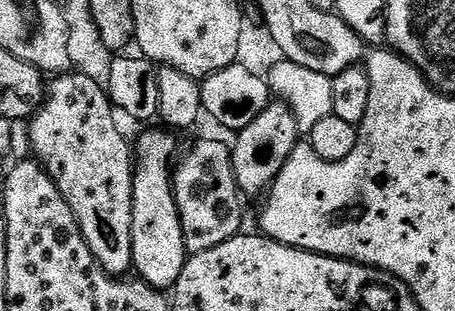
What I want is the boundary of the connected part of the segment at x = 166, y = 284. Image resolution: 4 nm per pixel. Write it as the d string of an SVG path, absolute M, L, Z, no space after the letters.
M145 129L135 140L131 249L133 271L141 274L141 279L145 282L142 284L146 288L165 293L179 281L179 273L183 273L185 268L187 252L183 241L183 225L173 196L171 164L179 155L178 136L172 130L160 130Z

